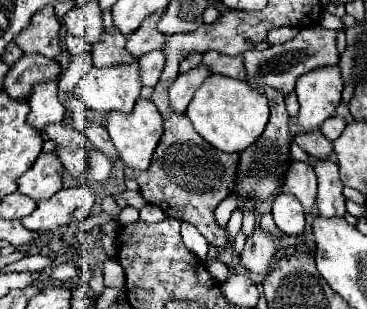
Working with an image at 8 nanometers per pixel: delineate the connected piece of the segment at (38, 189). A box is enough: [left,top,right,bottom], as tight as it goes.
[17,153,63,201]

